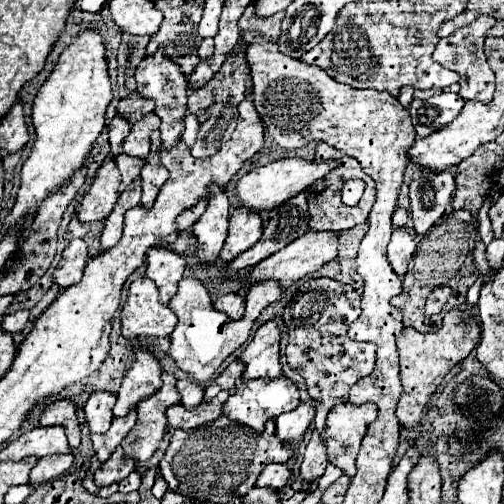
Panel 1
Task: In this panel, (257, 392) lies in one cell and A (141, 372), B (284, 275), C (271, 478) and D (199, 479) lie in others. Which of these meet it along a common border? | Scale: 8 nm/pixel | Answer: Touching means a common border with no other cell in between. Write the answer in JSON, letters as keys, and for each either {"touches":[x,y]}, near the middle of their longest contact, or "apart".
{"A":"apart","B":"apart","C":"apart","D":{"touches":[248,424]}}

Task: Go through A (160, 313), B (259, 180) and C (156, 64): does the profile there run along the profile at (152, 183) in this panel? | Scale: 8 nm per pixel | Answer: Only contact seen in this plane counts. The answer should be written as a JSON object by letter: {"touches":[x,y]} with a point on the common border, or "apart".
{"A":"apart","B":"apart","C":{"touches":[160,137]}}

